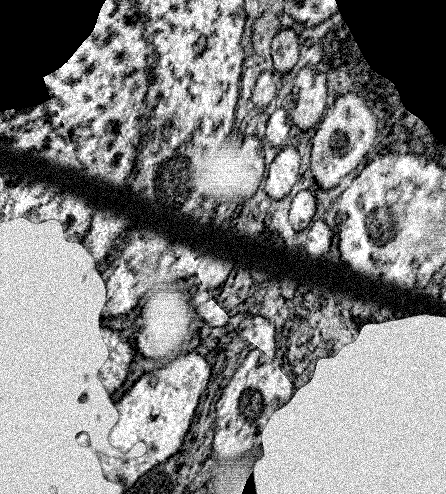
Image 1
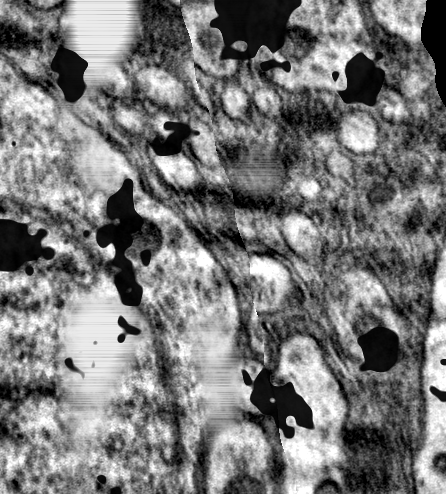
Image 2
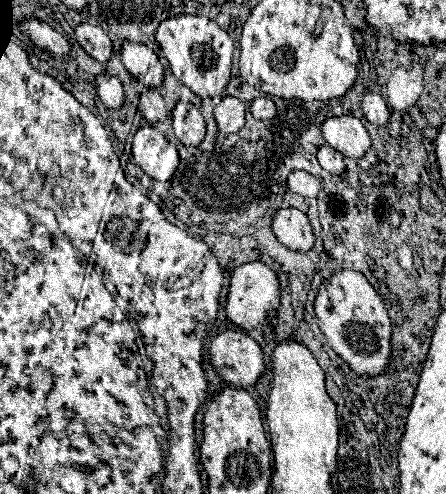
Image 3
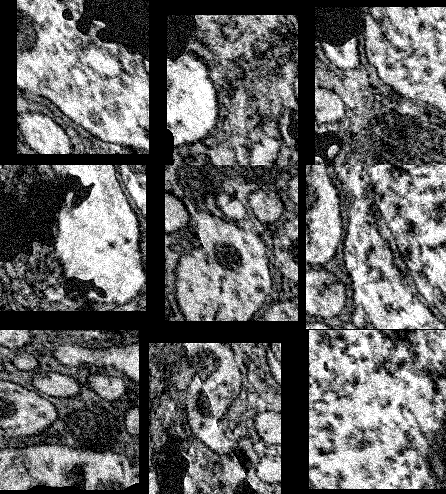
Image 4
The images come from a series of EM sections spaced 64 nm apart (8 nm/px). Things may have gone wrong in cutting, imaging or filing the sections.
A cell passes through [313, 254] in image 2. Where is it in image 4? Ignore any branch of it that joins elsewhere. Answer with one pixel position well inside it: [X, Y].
[327, 106]

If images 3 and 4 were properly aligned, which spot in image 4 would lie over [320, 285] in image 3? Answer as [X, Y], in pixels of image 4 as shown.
[234, 389]

